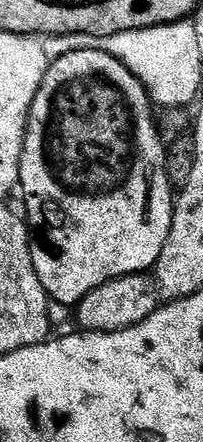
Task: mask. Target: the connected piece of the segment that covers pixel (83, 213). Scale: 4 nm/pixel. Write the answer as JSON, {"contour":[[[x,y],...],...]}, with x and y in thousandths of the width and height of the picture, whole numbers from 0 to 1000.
{"contour":[[[369,113],[369,122],[310,122],[310,131],[256,138],[153,231],[143,265],[123,278],[123,310],[103,333],[94,367],[94,443],[123,450],[118,495],[153,527],[143,563],[172,602],[172,620],[192,620],[192,638],[212,638],[212,656],[246,681],[374,692],[419,667],[448,665],[473,649],[547,638],[552,631],[606,629],[616,622],[729,618],[768,606],[783,575],[803,575],[803,557],[823,557],[823,529],[842,529],[852,500],[852,464],[862,434],[823,403],[813,382],[818,328],[793,326],[793,308],[773,301],[773,281],[754,274],[764,238],[739,226],[704,186],[586,140],[586,131],[547,131],[507,113]]]}

